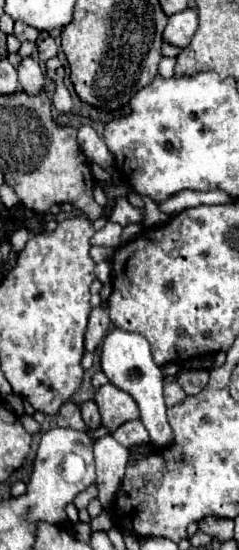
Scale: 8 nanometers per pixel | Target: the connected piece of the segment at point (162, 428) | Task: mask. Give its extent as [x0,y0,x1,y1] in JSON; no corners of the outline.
[100,328,174,448]

